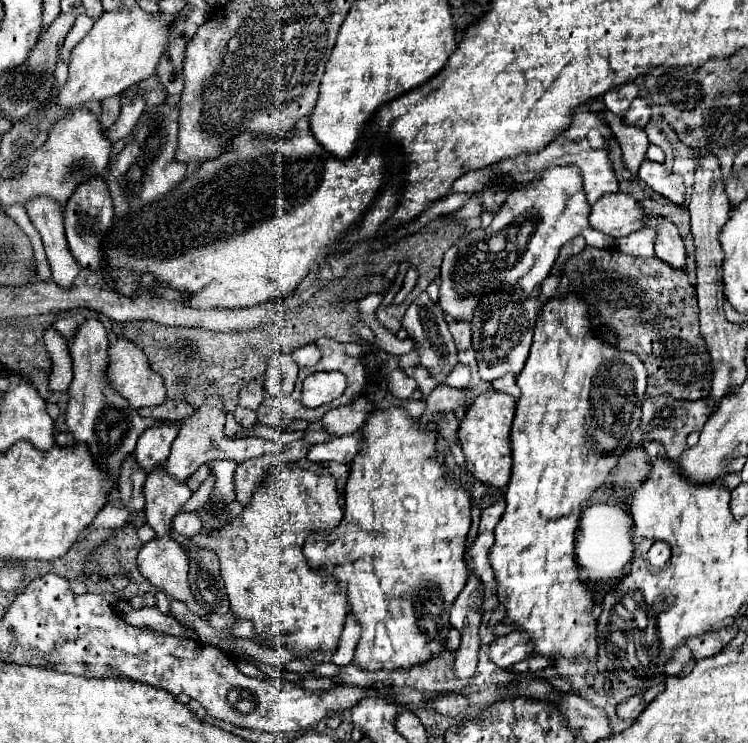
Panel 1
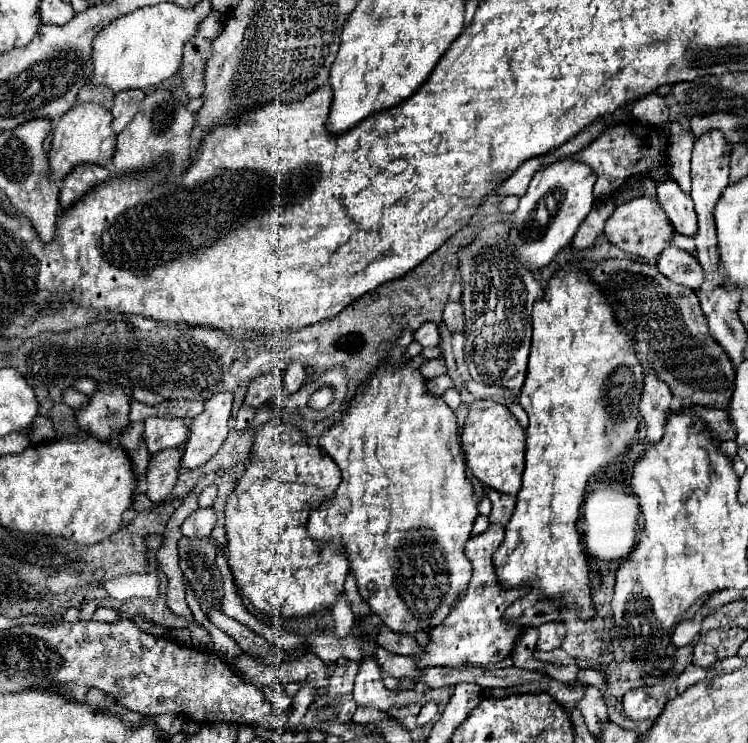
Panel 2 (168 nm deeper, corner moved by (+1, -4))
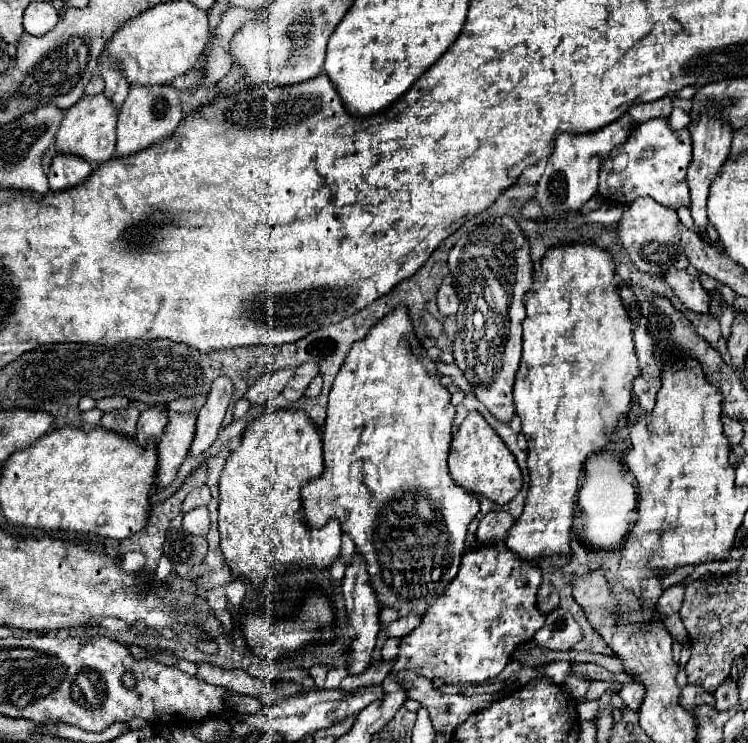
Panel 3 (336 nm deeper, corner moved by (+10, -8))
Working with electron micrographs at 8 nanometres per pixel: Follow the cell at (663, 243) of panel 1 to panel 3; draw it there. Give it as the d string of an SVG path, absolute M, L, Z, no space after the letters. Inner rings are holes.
M668 270L664 272L664 280L674 290L674 294L686 304L686 308L702 314L708 312L708 306L710 306L708 292L702 288L700 280L692 278L684 270Z

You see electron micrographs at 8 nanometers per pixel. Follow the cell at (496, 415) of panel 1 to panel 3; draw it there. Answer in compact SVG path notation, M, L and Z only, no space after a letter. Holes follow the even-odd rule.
M468 412L460 428L454 432L450 456L448 456L448 468L452 480L474 494L484 494L496 504L510 502L522 488L522 472L516 464L514 454L504 444L504 440L496 434L496 430L484 420L480 412Z

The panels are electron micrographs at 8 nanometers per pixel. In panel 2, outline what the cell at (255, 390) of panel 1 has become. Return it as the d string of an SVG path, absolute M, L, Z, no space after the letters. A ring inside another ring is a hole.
M271 372L271 374L265 374L261 378L255 378L249 384L245 404L253 406L253 408L259 408L267 400L271 400L273 396L277 396L281 392L283 392L283 374L281 372Z

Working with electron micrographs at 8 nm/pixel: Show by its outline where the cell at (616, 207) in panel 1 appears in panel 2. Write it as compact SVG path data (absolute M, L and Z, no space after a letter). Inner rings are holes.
M639 196L639 198L633 198L631 202L617 206L613 216L605 224L605 236L609 238L611 244L615 244L617 248L621 248L627 254L647 258L649 264L655 264L657 258L661 256L661 252L667 246L671 246L673 232L675 232L675 228L669 222L667 214L663 212L661 204L647 196Z

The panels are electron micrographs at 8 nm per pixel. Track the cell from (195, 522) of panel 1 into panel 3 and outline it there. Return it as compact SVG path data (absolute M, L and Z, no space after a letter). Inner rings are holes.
M206 506L194 508L192 512L184 514L182 530L190 532L190 534L194 534L194 536L206 536L206 534L208 534L208 528L210 528L210 520L208 520L208 510L206 510Z

